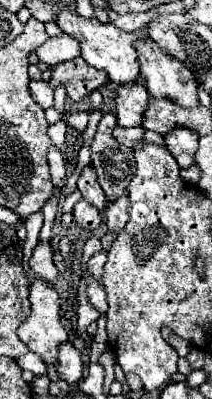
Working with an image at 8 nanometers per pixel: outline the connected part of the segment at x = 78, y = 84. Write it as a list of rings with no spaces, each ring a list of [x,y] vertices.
[[[75,57],[55,65],[49,81],[61,81],[65,85],[67,97],[71,101],[81,101],[85,95],[107,83],[107,73],[93,69],[81,57]]]

